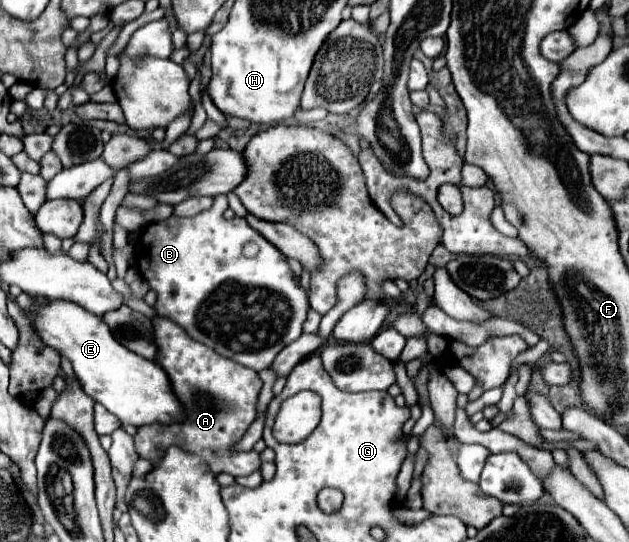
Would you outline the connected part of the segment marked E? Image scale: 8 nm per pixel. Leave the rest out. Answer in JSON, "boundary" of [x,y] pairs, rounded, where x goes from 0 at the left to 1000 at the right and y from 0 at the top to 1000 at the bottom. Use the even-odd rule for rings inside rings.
{"boundary":[[[30,542],[27,561],[49,590],[62,627],[116,672],[132,723],[183,764],[192,782],[275,782],[291,771],[288,745],[272,720],[262,683],[250,668],[224,661],[189,635],[161,583],[113,561],[113,554],[75,554],[75,561],[62,561],[46,542]]]}

